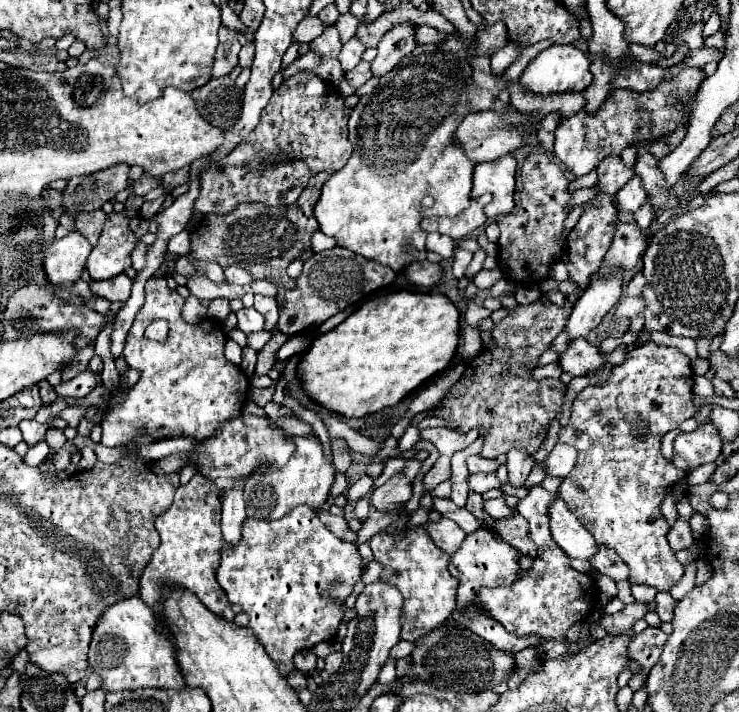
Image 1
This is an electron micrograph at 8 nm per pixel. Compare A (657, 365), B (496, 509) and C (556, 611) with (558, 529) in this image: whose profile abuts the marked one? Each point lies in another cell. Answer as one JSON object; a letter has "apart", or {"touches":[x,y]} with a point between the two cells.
{"A":{"touches":[577,516]},"B":"apart","C":{"touches":[551,533]}}

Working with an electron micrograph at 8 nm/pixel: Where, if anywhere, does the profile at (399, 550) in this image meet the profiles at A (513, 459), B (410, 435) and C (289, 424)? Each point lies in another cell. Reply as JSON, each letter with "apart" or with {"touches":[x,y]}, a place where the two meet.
{"A":"apart","B":"apart","C":"apart"}

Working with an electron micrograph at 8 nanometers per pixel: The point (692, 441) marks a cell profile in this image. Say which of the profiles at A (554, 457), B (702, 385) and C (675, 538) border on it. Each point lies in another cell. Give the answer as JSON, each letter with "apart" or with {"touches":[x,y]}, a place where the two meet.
{"A":"apart","B":"apart","C":"apart"}

